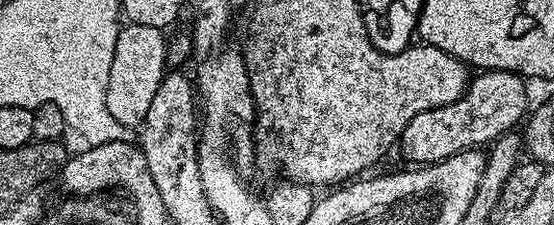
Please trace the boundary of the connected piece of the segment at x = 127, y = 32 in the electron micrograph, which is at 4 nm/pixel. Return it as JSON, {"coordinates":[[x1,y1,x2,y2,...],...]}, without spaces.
{"coordinates":[[126,23,118,31,115,42,115,58,111,58,111,78,107,82,107,110,111,110,111,118,130,130,140,129,147,118,147,110,151,106,151,98,155,98,155,90,159,90,159,82,167,71,167,36,162,29,155,26,139,26]]}

